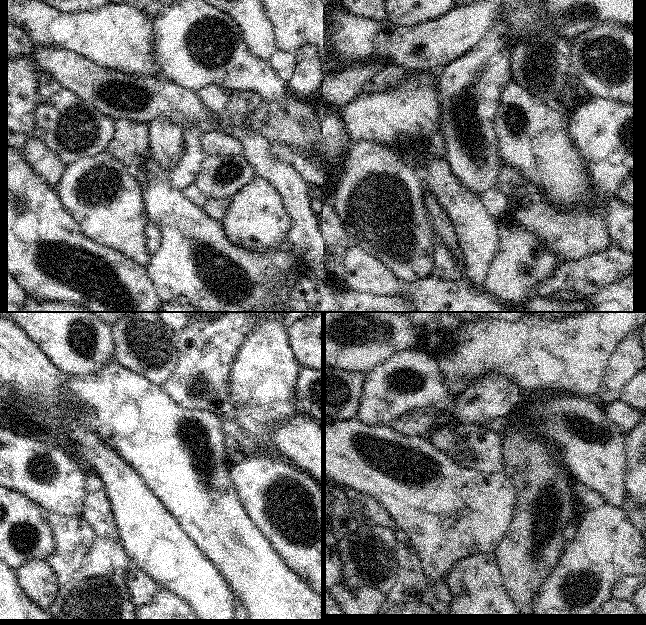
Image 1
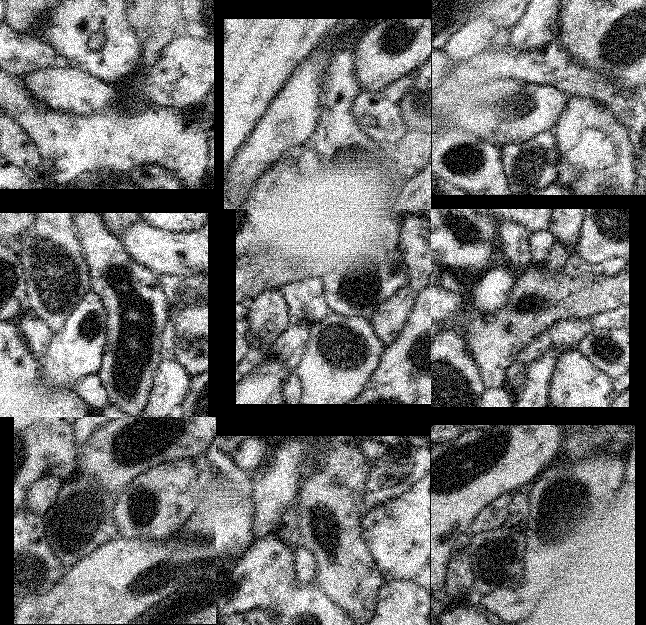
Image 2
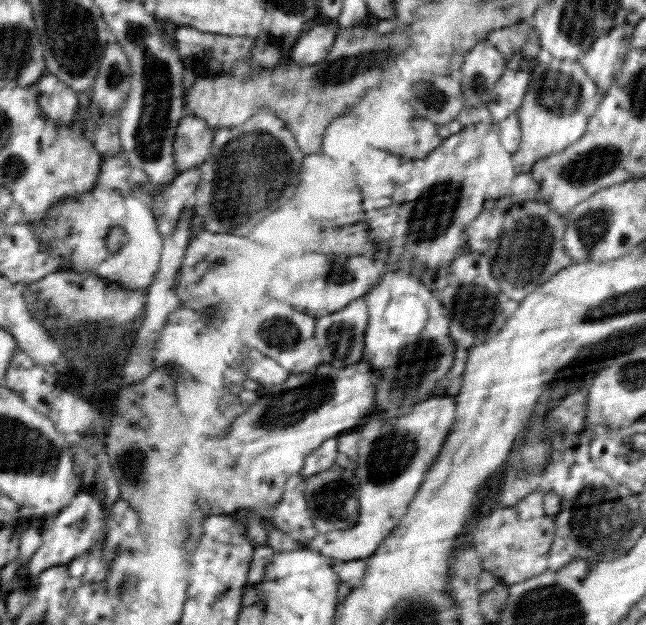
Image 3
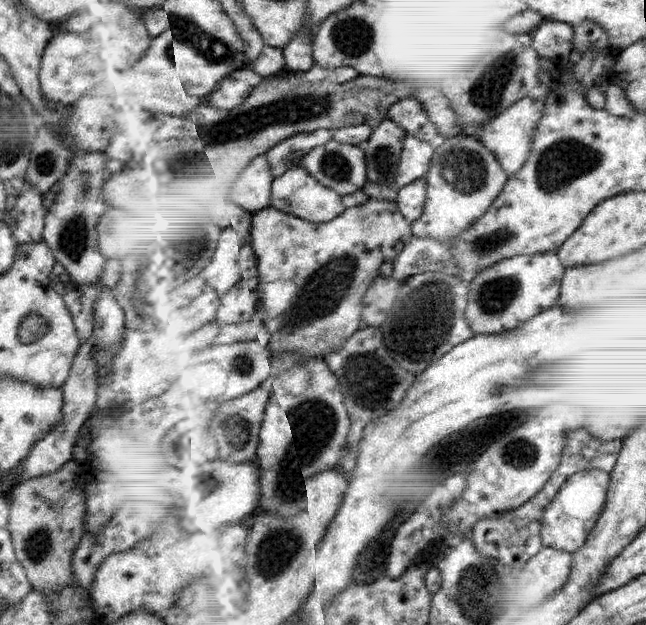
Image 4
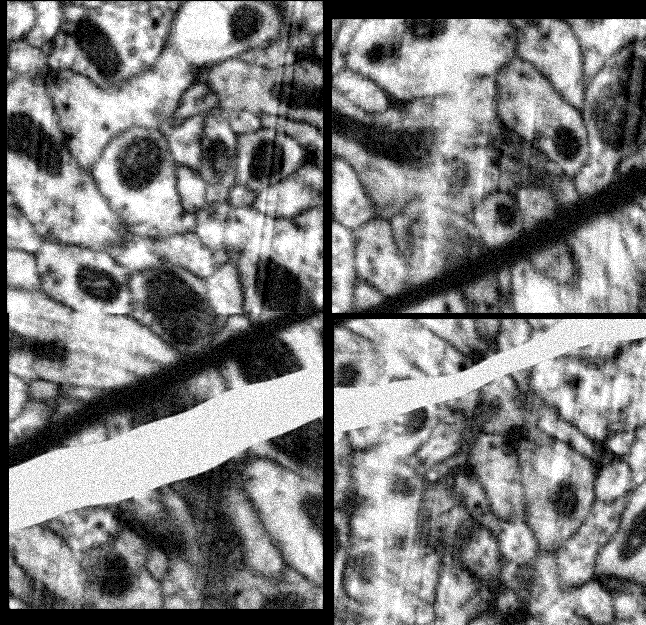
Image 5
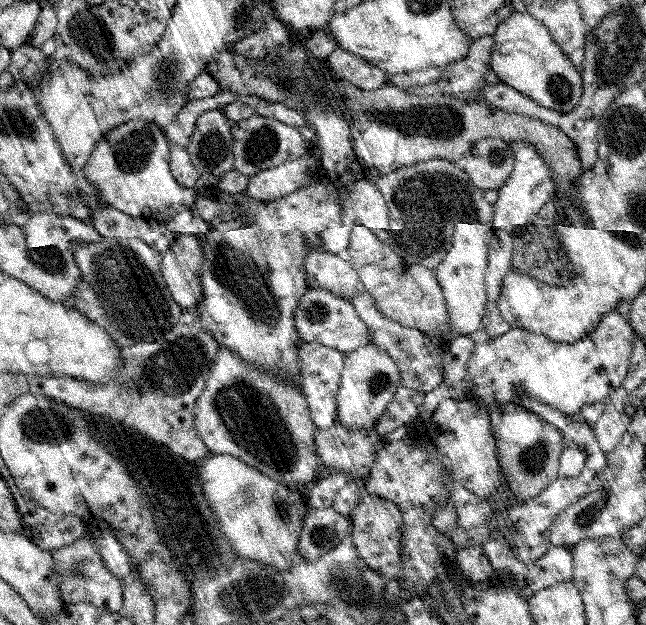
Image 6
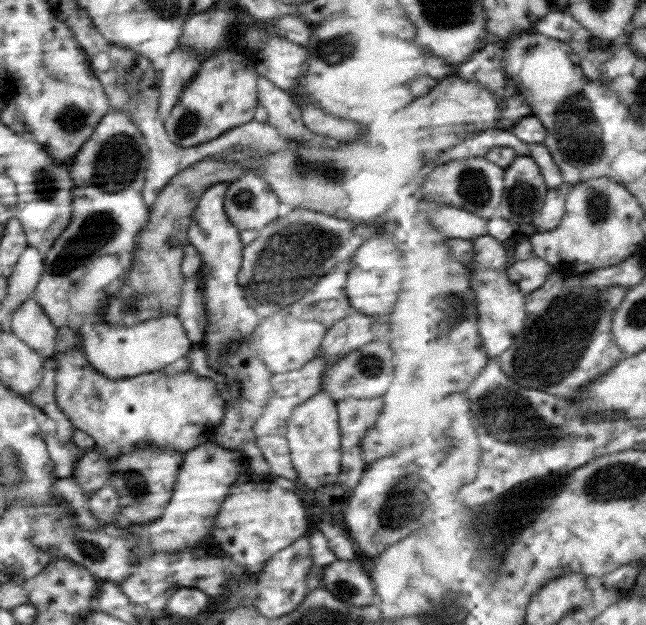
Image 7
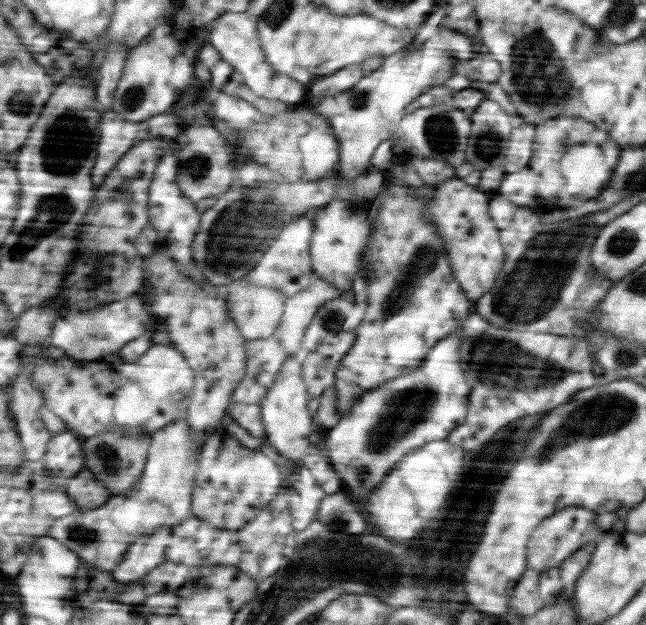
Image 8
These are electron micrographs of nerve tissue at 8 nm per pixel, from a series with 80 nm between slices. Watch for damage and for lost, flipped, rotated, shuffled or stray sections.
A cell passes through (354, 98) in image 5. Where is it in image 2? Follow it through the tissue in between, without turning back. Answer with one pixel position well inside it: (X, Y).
(494, 288)

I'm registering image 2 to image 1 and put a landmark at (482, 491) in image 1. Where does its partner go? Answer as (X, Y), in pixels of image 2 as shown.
(388, 516)

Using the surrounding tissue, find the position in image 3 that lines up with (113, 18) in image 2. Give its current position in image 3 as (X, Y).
(131, 217)

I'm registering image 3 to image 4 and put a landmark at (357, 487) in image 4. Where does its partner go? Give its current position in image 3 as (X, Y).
(471, 418)

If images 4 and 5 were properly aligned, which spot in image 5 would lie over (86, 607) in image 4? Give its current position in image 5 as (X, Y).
(513, 578)

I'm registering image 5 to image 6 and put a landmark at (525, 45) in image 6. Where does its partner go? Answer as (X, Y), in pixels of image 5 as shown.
(526, 91)

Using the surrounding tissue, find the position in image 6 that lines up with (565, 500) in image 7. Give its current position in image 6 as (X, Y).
(102, 449)

